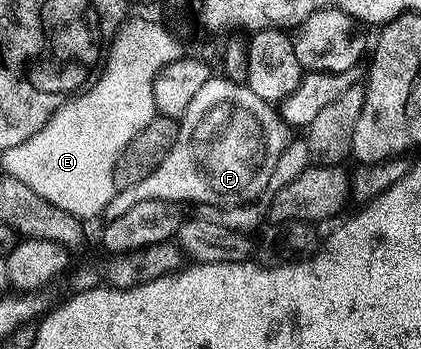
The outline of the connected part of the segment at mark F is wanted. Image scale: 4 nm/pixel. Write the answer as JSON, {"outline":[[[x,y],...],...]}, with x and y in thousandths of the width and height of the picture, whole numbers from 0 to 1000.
{"outline":[[[534,221],[499,223],[470,255],[425,355],[420,401],[392,458],[323,530],[278,547],[254,599],[259,619],[299,610],[309,587],[359,570],[420,587],[439,570],[458,587],[572,593],[637,539],[641,496],[689,404],[689,367],[648,298],[613,278],[587,235],[558,238]]]}

